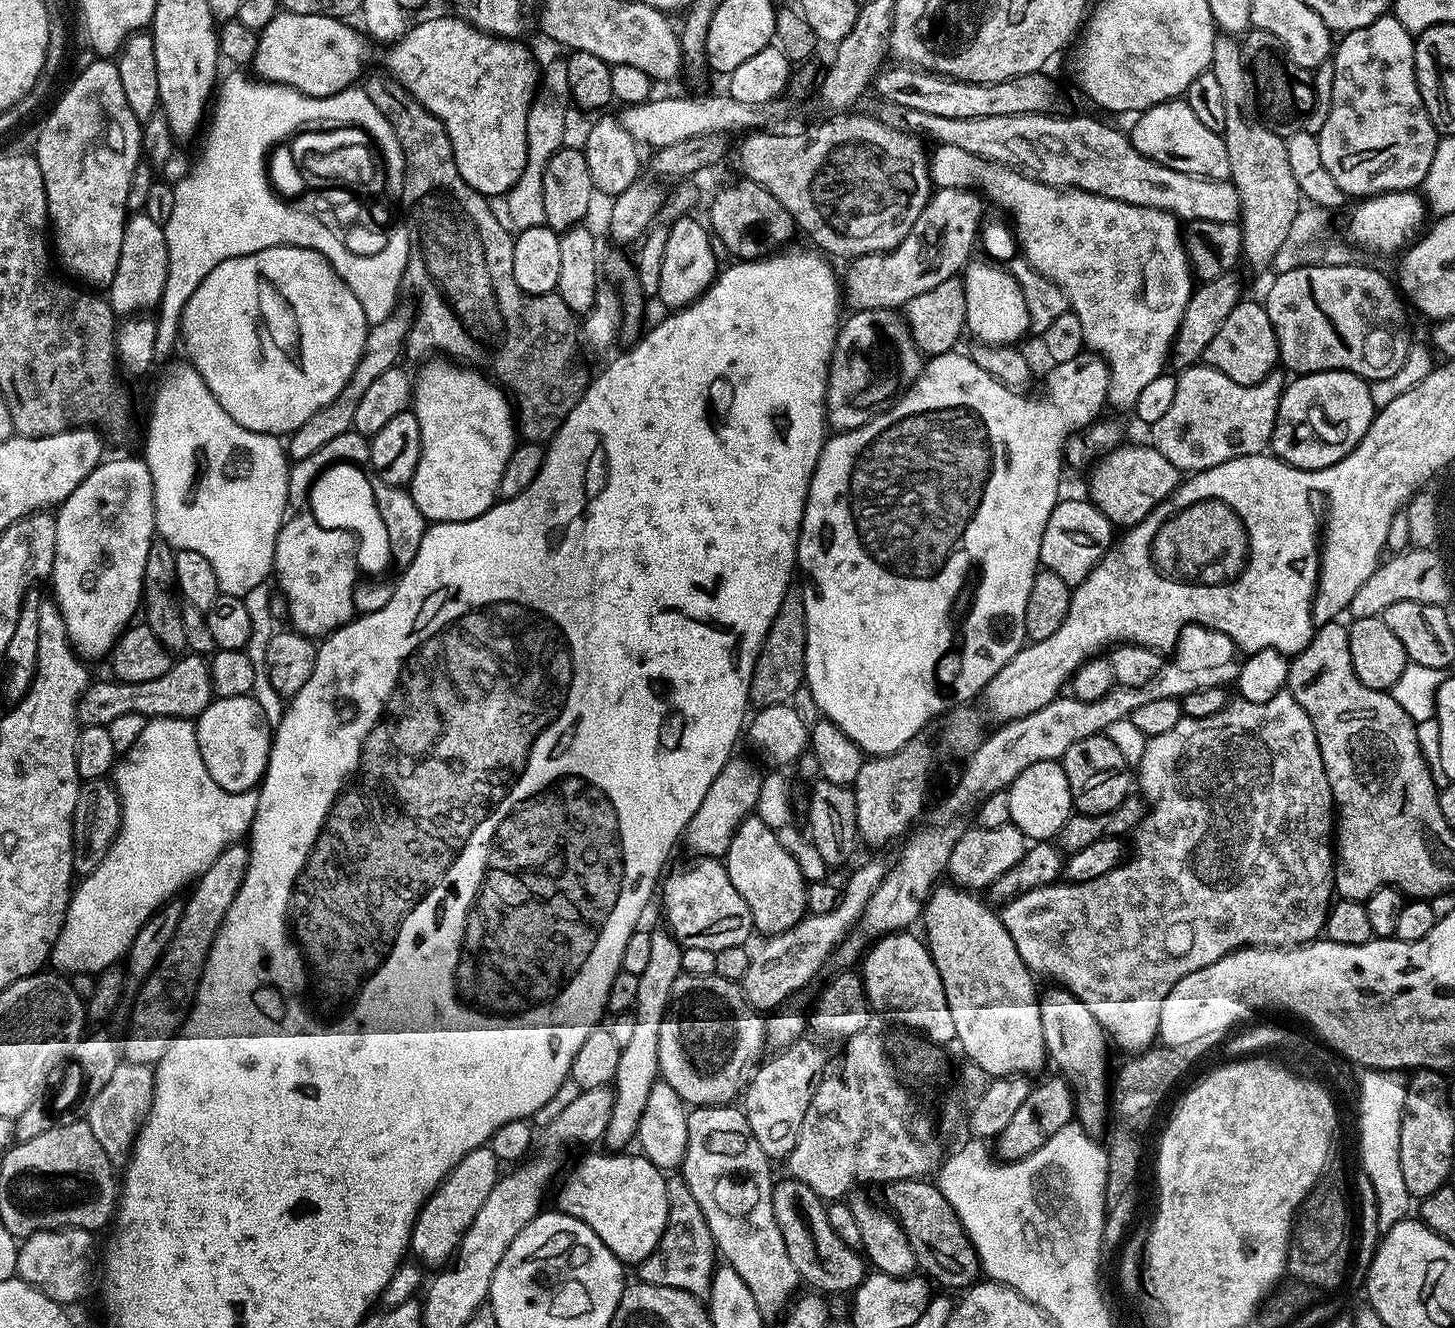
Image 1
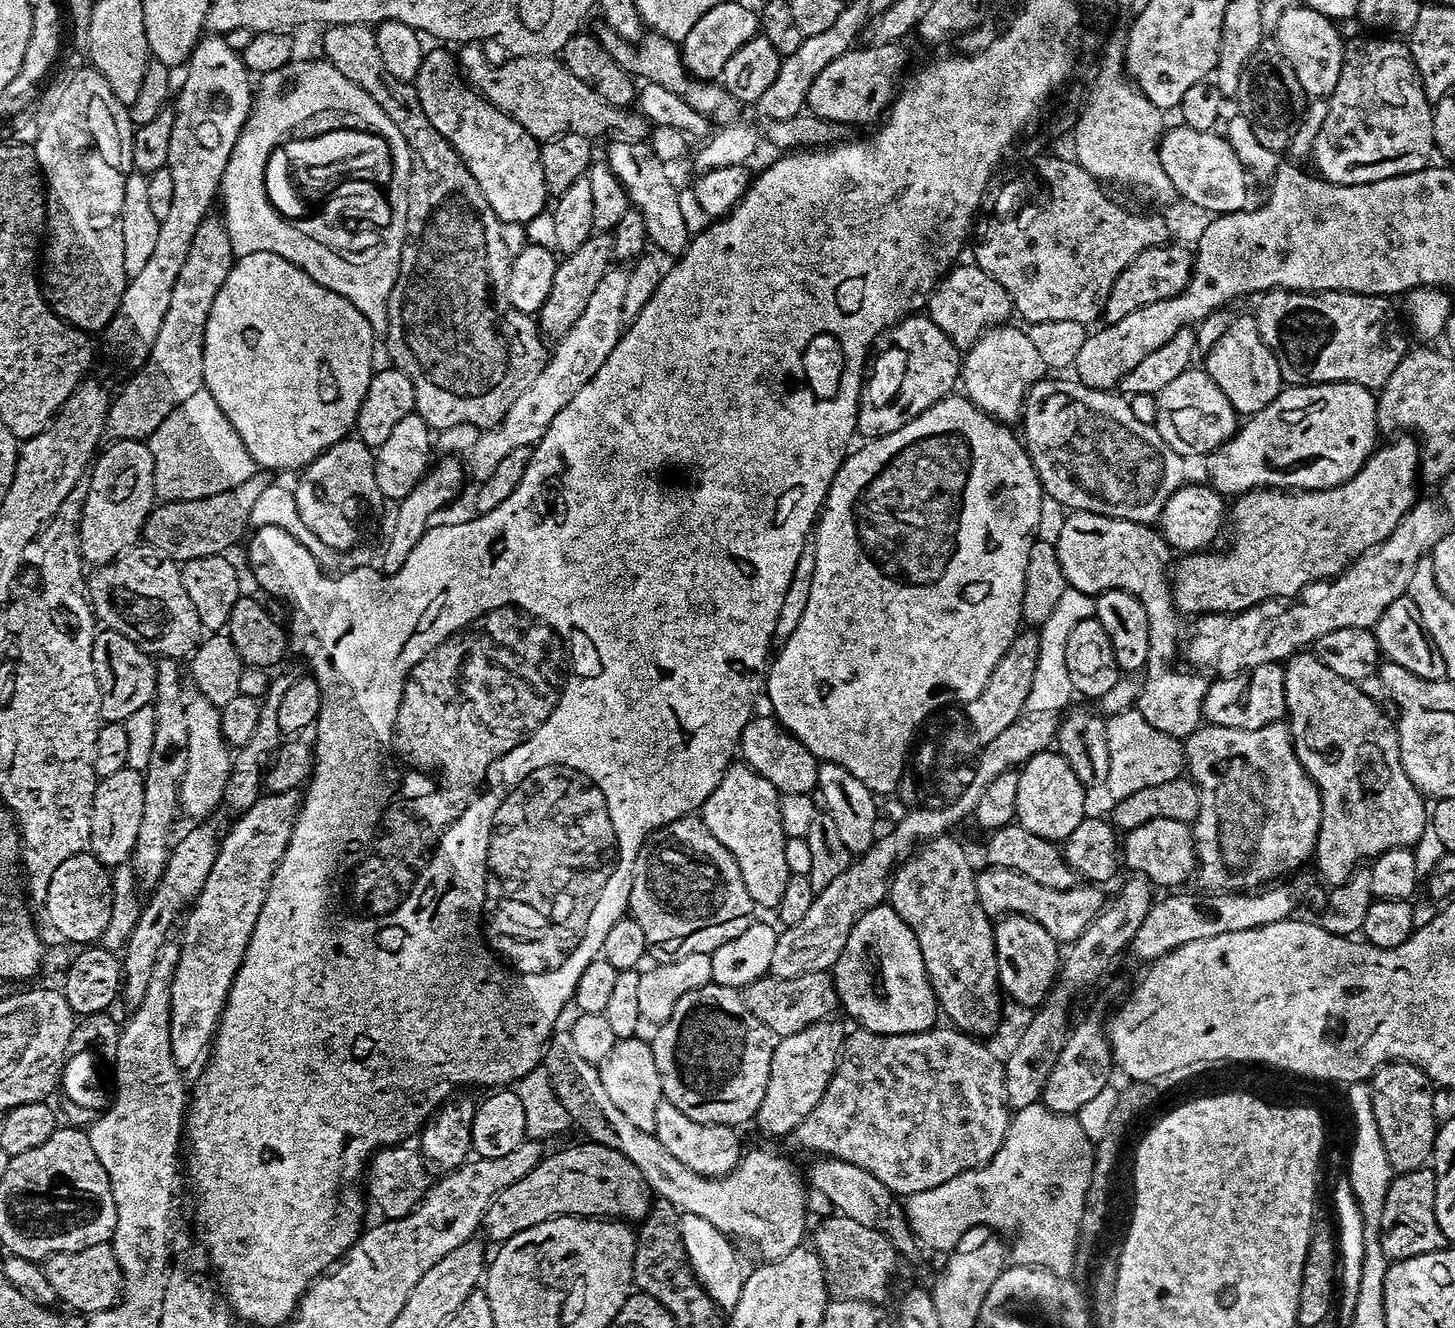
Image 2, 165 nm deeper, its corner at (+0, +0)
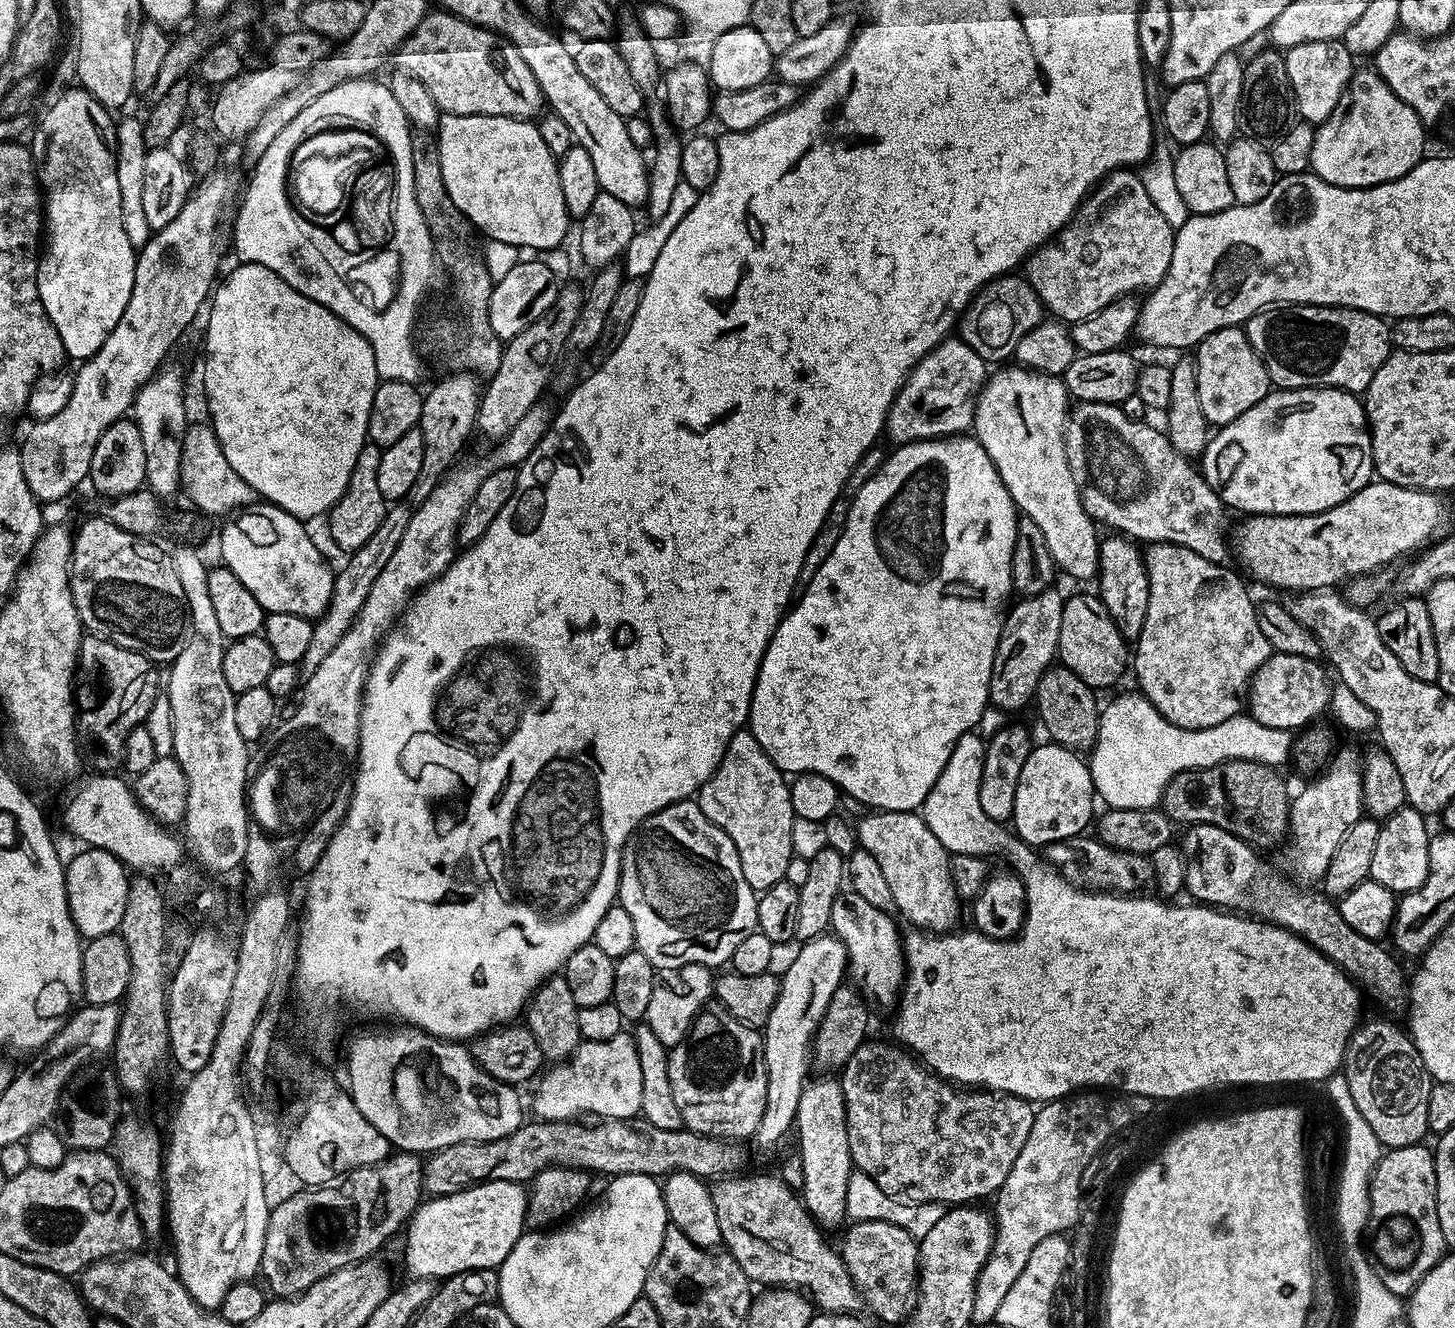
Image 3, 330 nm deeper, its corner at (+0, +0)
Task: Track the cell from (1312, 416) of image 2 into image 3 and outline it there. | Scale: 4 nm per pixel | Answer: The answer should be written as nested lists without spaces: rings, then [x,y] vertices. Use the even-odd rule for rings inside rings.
[[[1290,388],[1287,390],[1269,391],[1268,397],[1258,402],[1246,414],[1234,418],[1234,422],[1223,425],[1220,432],[1211,437],[1208,447],[1202,453],[1204,468],[1202,475],[1205,482],[1220,496],[1220,501],[1229,509],[1237,508],[1240,514],[1251,514],[1254,516],[1309,516],[1322,510],[1330,510],[1346,498],[1350,498],[1358,490],[1362,490],[1373,479],[1374,465],[1372,462],[1372,437],[1366,423],[1364,405],[1351,392],[1344,392],[1341,388]]]

